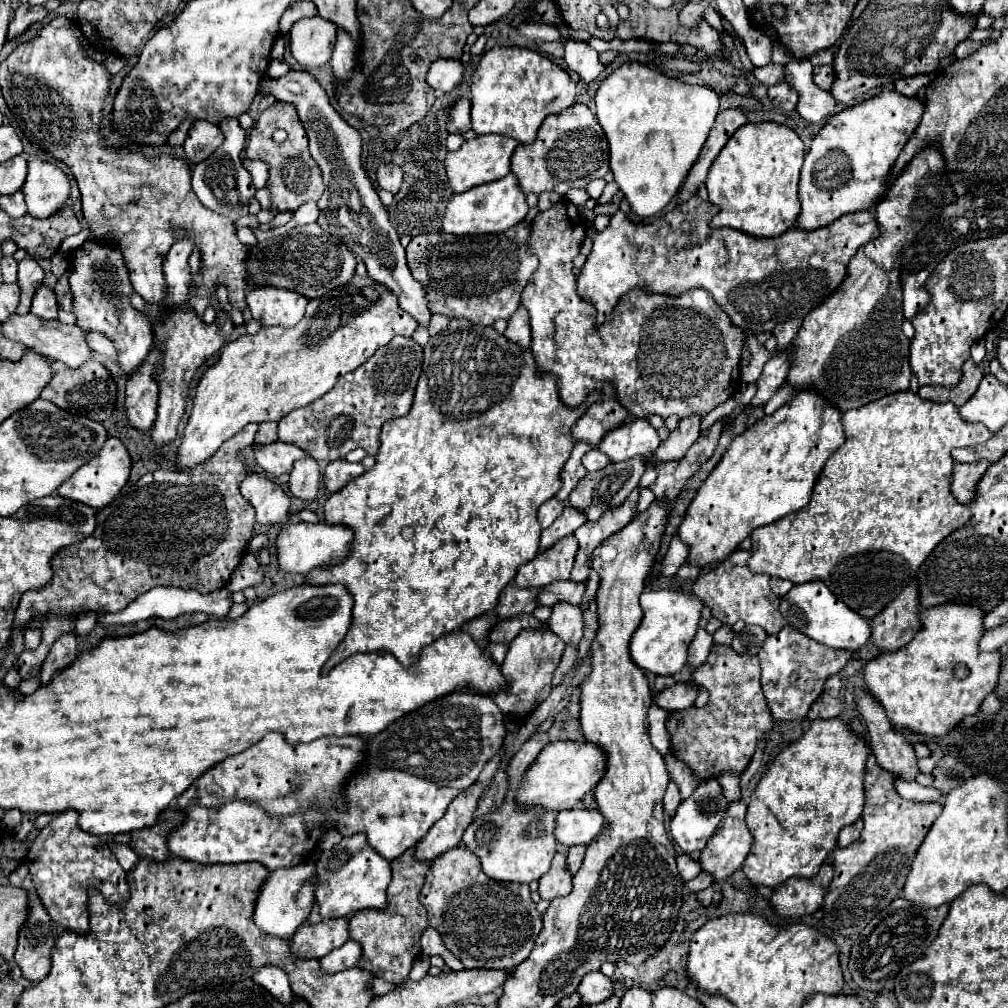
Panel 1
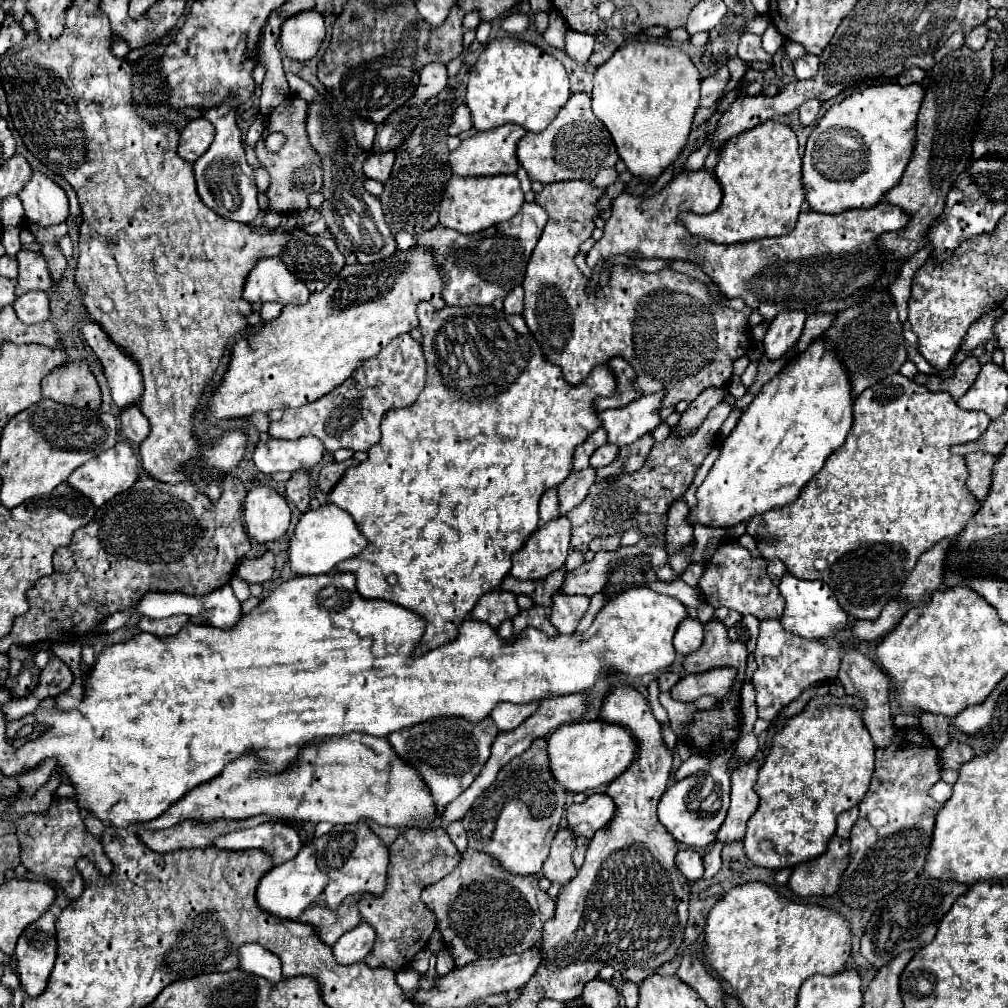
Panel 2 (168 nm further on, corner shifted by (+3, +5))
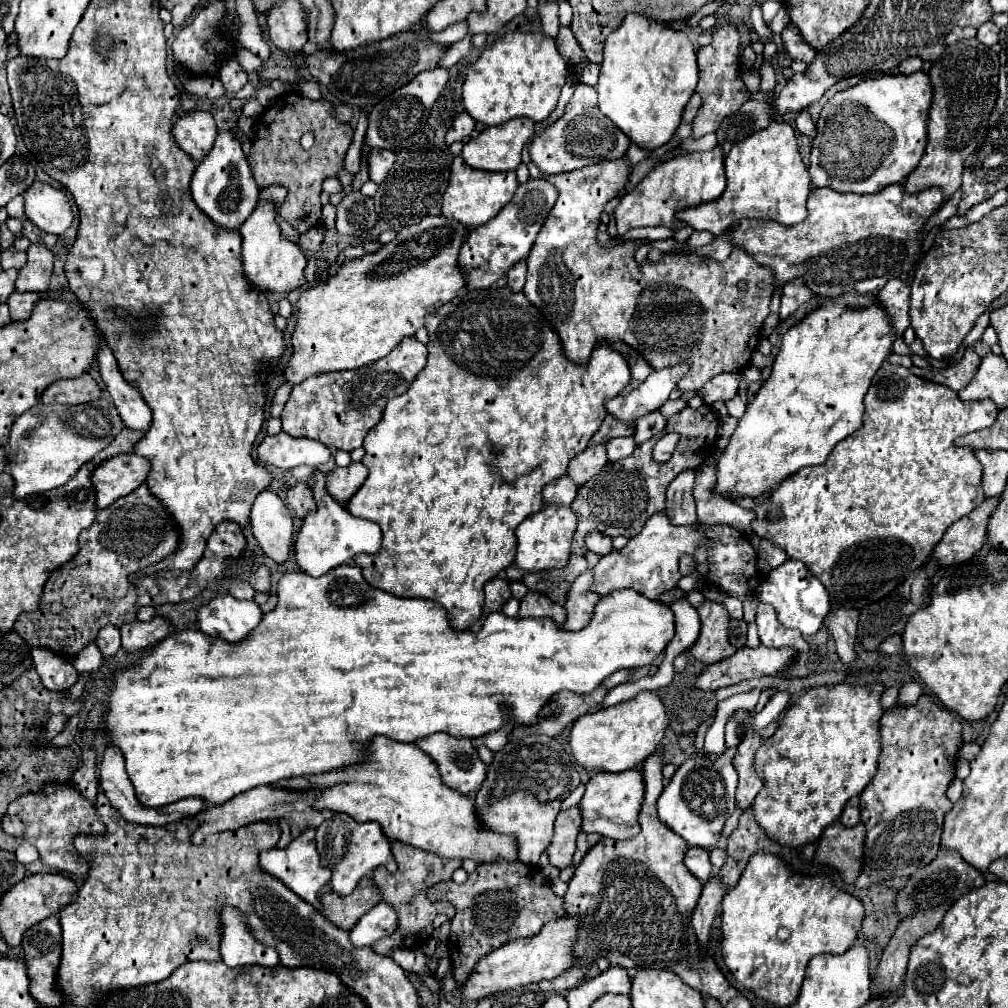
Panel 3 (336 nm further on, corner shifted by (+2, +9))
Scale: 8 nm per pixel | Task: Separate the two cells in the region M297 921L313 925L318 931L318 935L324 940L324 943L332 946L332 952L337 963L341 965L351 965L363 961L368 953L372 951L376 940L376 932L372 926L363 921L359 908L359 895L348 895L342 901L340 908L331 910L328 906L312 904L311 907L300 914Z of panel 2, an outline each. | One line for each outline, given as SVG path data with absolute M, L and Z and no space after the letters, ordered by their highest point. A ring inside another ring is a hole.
M348 895L336 910L312 904L300 914L297 921L313 925L324 943L333 946L339 937L363 921L359 908L359 895Z
M360 921L358 926L344 933L332 946L332 952L337 963L351 965L363 961L372 951L376 940L376 932L366 921Z

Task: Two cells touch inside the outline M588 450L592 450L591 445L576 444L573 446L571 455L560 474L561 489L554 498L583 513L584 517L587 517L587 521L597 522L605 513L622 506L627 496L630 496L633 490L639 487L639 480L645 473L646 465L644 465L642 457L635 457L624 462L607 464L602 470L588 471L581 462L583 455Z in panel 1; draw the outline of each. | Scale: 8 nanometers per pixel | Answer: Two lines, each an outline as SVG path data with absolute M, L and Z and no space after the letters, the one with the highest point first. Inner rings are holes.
M576 444L573 446L571 455L569 455L569 459L565 462L560 474L562 480L561 489L554 497L560 502L566 503L575 485L586 476L588 470L584 468L581 460L588 450L592 450L591 445Z
M635 457L624 462L607 464L602 470L587 471L586 476L571 491L566 506L583 513L584 517L587 517L587 521L597 522L605 513L622 506L627 496L630 496L633 490L639 487L639 480L645 470L646 465L644 465L642 457Z

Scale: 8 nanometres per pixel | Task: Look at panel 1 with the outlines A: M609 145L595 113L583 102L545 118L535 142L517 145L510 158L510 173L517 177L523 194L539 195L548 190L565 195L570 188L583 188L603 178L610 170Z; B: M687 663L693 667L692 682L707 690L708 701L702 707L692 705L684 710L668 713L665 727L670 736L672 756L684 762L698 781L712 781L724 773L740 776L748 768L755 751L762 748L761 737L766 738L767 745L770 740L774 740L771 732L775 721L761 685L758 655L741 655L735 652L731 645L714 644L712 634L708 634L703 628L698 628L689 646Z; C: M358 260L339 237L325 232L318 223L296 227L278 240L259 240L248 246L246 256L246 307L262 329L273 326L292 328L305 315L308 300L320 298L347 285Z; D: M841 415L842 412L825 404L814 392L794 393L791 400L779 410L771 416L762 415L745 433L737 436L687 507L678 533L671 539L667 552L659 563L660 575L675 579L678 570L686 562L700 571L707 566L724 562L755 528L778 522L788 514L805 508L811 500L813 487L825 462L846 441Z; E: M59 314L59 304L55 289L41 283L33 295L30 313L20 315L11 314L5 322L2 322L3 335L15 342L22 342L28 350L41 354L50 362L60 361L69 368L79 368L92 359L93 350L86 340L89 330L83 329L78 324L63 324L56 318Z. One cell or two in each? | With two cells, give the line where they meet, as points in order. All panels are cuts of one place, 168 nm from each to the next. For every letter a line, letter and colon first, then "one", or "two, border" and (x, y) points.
A: one
B: two, border (713, 643), (704, 664), (693, 668)
C: two, border (247, 290), (259, 286), (284, 288), (294, 290), (308, 299)
D: two, border (677, 534), (688, 548), (686, 561)
E: two, border (30, 313), (45, 319), (56, 319)

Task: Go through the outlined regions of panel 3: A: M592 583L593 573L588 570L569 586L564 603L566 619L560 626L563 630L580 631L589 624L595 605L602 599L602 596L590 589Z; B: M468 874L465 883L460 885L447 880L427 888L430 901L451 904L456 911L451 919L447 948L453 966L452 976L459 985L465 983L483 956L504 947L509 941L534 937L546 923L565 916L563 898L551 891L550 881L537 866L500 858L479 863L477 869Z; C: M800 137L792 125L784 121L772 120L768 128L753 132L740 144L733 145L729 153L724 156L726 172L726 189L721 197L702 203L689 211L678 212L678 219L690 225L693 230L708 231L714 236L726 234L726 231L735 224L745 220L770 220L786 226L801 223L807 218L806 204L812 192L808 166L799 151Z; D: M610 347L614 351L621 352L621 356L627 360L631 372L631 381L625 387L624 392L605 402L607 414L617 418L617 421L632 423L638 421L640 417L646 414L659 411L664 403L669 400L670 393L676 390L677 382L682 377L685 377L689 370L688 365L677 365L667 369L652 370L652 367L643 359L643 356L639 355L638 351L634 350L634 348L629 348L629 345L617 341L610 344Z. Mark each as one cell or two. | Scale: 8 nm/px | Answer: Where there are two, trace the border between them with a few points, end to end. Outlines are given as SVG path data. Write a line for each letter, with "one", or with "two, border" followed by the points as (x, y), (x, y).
A: one
B: one
C: one
D: two, border (652, 370), (639, 386), (623, 393)

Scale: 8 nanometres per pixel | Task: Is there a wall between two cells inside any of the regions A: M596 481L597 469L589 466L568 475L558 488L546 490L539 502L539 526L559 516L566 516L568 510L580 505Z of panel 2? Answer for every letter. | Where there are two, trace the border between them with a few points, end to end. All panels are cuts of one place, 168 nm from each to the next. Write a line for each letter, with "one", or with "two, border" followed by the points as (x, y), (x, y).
A: two, border (557, 488), (558, 502), (560, 515)

